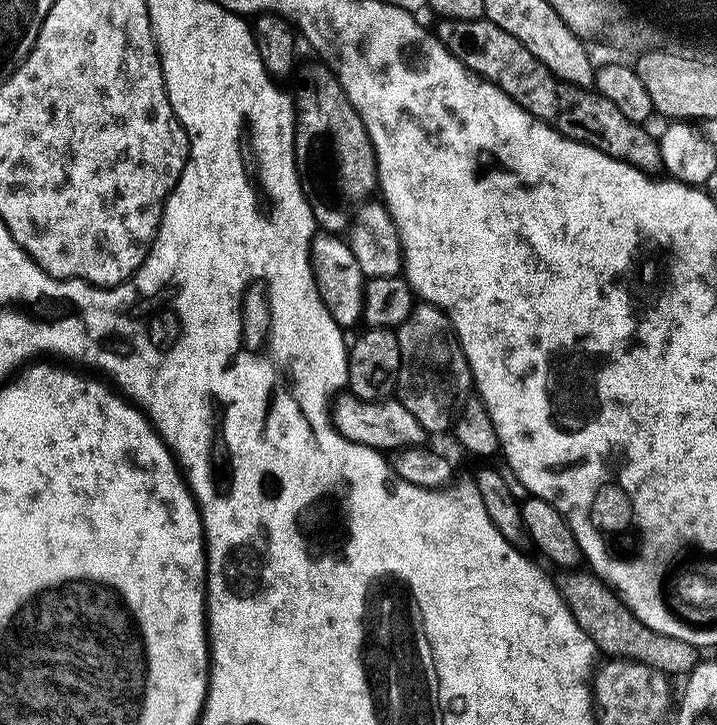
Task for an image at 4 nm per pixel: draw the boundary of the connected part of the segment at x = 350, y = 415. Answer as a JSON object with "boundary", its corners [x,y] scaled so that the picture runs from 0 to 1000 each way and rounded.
{"boundary":[[[476,539],[460,557],[464,590],[470,590],[483,606],[526,621],[579,618],[590,614],[594,597],[583,577],[572,571],[572,566],[566,566],[566,560],[556,549],[541,550],[508,552],[503,546],[492,546],[490,539]]]}

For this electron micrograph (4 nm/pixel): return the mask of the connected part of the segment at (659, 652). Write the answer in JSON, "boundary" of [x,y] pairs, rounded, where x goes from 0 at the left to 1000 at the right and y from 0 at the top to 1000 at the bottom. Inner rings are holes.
{"boundary":[[[787,786],[773,800],[794,841],[801,847],[806,863],[817,869],[838,901],[844,906],[881,910],[887,916],[900,916],[933,934],[953,934],[964,927],[974,913],[974,895],[962,886],[951,886],[951,880],[934,880],[934,874],[918,874],[918,869],[907,869],[876,840],[870,829],[824,788]]]}

